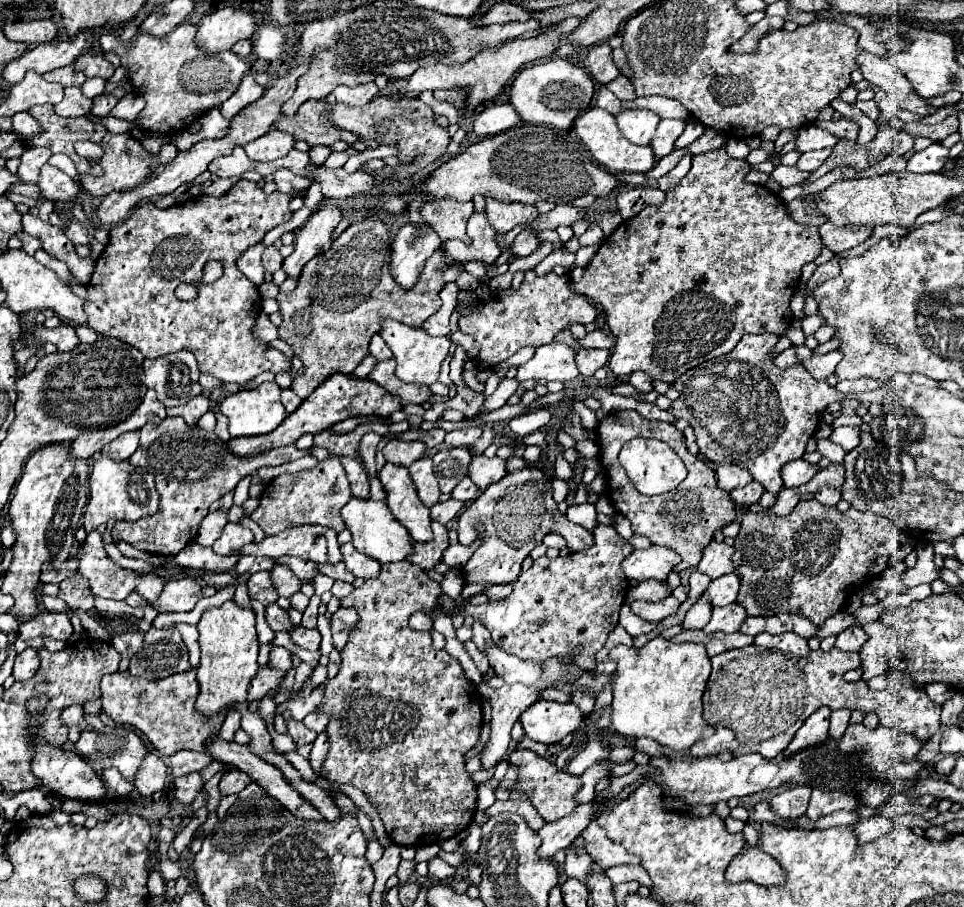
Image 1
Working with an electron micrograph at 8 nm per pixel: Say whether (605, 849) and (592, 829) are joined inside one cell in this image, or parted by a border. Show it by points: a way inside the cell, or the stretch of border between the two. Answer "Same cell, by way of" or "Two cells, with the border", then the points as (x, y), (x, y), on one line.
Same cell, by way of (600, 839)

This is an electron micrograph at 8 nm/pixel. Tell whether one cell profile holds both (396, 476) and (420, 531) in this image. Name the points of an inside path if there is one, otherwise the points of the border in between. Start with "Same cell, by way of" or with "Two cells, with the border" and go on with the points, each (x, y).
Same cell, by way of (407, 500)

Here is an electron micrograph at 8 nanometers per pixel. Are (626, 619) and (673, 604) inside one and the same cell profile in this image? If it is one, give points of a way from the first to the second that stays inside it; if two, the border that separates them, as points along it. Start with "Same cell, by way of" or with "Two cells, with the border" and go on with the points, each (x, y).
Two cells, with the border (630, 604), (631, 611), (635, 613), (635, 615), (642, 617), (645, 621), (650, 621), (651, 623), (658, 623)

